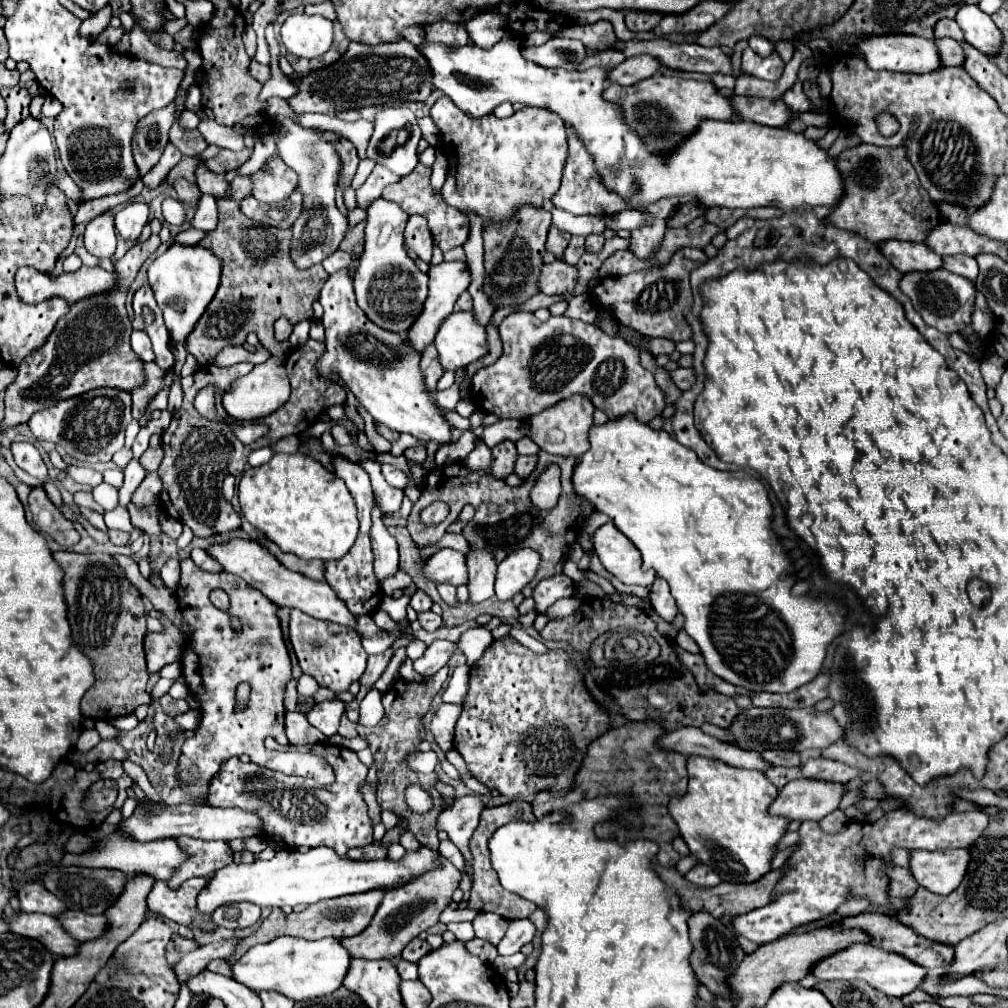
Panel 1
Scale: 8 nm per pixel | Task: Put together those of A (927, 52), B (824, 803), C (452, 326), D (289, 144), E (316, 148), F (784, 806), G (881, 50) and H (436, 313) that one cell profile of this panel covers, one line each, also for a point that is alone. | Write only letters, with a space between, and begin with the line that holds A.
A G
B F
C
D E
H

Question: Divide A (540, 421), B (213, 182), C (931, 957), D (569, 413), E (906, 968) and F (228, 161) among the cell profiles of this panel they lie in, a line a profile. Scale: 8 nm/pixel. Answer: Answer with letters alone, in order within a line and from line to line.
A D
B
C
E
F

